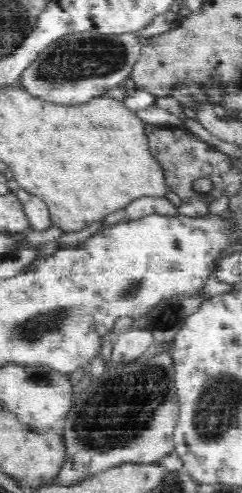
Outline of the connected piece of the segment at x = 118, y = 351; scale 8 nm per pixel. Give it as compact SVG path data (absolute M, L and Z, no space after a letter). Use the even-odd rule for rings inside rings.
M128 327L113 334L112 361L126 363L140 357L142 353L152 351L155 345L154 336L150 331L136 327Z

